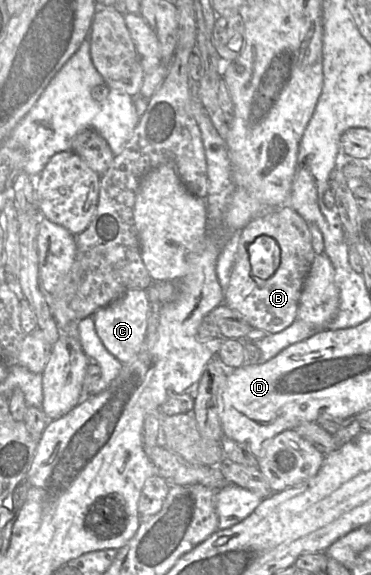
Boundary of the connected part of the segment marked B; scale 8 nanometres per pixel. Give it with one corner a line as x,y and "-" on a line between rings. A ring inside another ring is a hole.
282,205
273,212
253,218
238,232
238,245
231,269
229,284
224,294
223,303
229,308
238,311
246,321
255,329
264,330
268,333
279,333
297,320
300,297
305,280
315,259
312,246
312,236
309,224
289,205
-
259,236
272,237
280,247
281,261
276,272
268,279
261,279
253,275
249,260
248,247

